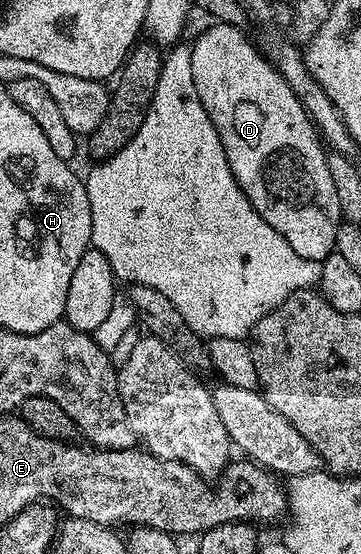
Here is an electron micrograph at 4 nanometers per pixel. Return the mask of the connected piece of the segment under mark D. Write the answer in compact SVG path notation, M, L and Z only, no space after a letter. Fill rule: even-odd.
M213 22L210 25L210 28L197 41L192 41L191 78L195 82L195 90L199 90L199 102L203 102L203 110L207 110L207 114L219 134L219 142L223 142L223 150L227 154L227 162L231 166L231 174L235 174L235 182L239 182L243 194L247 194L253 209L265 219L267 226L274 228L288 242L291 250L295 250L295 254L299 254L308 260L323 261L335 251L335 234L343 222L343 217L339 206L339 194L335 194L335 182L331 182L329 156L323 147L322 141L319 139L317 125L309 119L299 102L299 98L295 98L291 86L287 86L284 78L278 74L276 68L262 53L262 57L257 53L256 46L241 33L242 29L240 27L220 22Z

